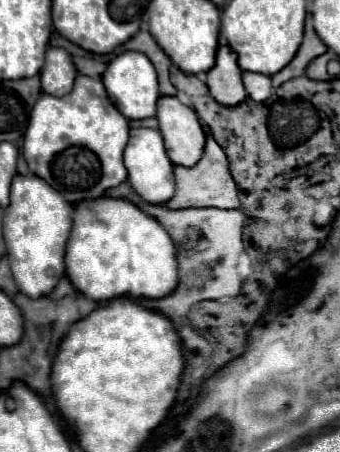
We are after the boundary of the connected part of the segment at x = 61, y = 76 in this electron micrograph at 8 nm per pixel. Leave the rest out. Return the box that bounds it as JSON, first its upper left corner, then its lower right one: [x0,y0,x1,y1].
[41,47,77,95]

